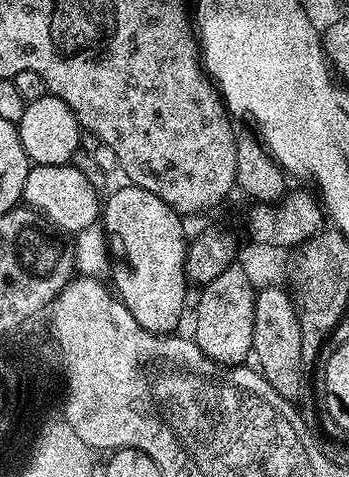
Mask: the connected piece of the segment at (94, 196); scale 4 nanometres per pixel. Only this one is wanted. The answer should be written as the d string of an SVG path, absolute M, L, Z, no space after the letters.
M39 163L30 166L23 199L32 210L41 216L46 224L52 225L58 232L76 233L92 227L98 222L103 211L99 192L92 187L91 182L87 181L79 169L64 163L59 165Z

